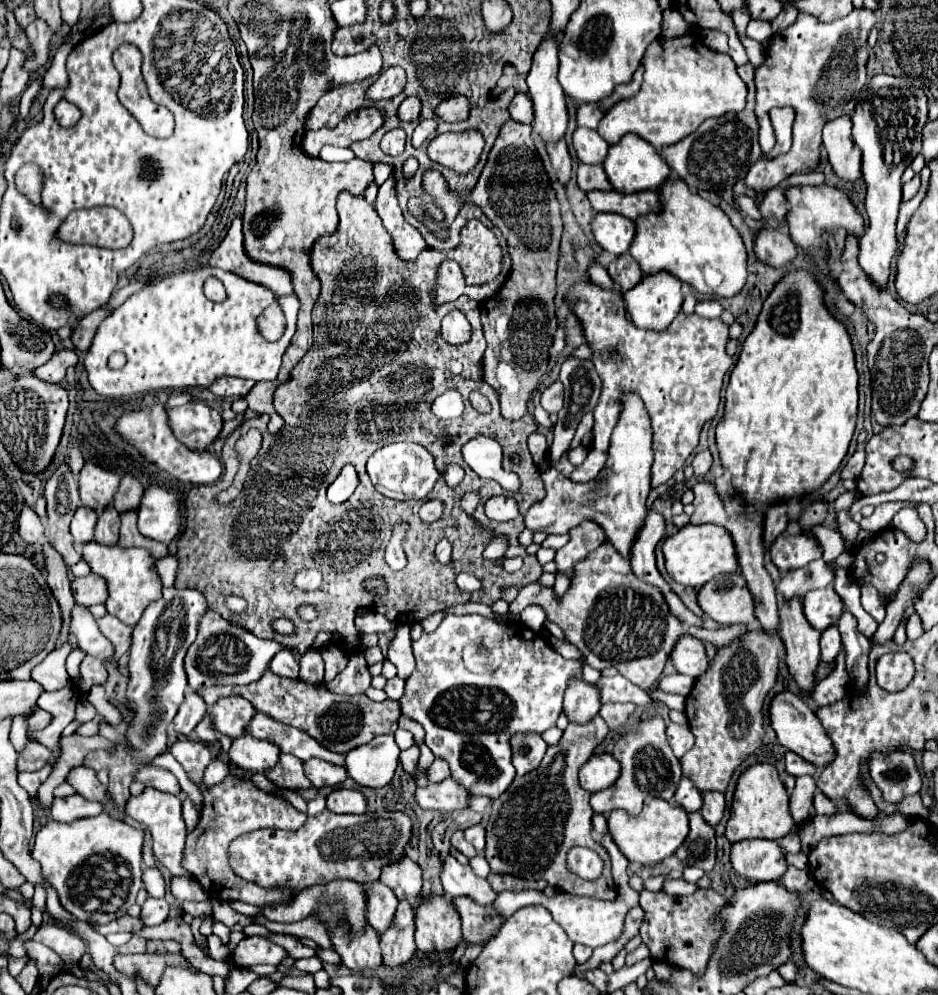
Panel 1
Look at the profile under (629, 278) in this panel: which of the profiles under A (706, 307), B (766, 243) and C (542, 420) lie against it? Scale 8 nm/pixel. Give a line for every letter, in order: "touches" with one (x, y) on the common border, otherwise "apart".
A: apart
B: apart
C: apart

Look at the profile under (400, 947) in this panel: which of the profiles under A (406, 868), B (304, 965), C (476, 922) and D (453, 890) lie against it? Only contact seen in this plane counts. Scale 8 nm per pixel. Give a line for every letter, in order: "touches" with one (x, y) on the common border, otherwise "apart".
A: touches (405, 899)
B: apart
C: apart
D: apart

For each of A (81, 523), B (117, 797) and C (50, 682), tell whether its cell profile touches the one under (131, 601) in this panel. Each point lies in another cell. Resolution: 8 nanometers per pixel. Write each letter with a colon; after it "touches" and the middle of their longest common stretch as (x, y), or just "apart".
A: touches (85, 542)
B: touches (148, 604)
C: apart

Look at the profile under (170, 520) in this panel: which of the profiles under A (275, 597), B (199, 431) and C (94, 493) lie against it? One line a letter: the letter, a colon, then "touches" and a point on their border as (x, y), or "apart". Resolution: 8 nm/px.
A: touches (183, 520)
B: apart
C: apart

